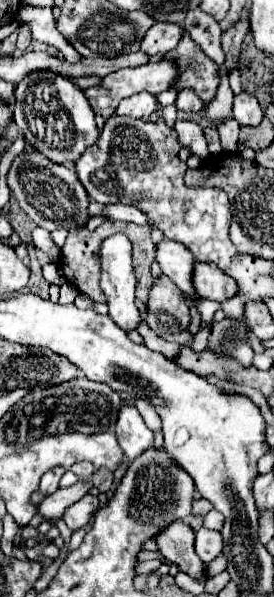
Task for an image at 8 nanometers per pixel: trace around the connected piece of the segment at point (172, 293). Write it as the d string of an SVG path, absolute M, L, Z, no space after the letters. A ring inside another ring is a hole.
M161 276L155 280L149 302L147 302L147 314L145 320L151 326L157 336L163 340L181 344L181 346L191 346L193 344L193 334L189 332L189 310L185 304L183 292L169 282L169 278Z

